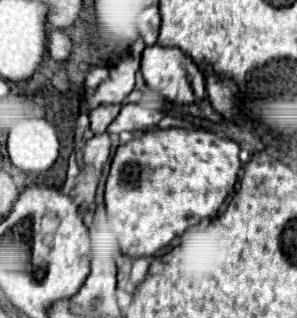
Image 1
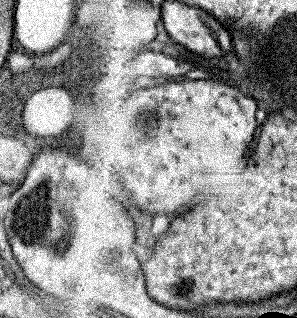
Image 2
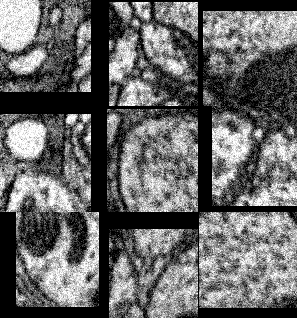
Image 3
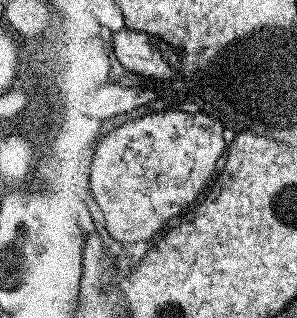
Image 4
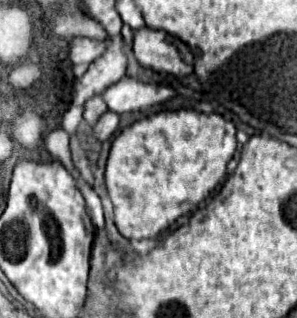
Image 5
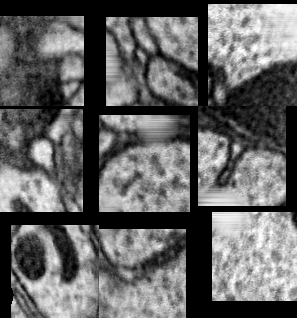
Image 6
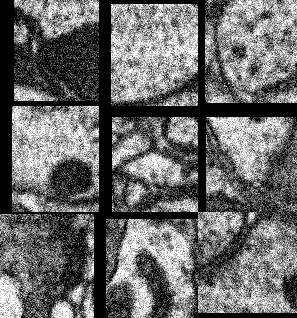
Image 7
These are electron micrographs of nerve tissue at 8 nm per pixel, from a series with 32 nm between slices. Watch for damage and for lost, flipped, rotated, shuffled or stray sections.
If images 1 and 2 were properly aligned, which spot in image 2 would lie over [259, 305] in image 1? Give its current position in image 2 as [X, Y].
[286, 247]

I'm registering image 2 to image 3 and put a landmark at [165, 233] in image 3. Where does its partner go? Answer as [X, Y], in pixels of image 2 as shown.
[169, 186]

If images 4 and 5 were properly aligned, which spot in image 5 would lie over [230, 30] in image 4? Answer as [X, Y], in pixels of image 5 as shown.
[248, 31]

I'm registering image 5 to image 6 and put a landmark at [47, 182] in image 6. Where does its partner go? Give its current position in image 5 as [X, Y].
[64, 174]

